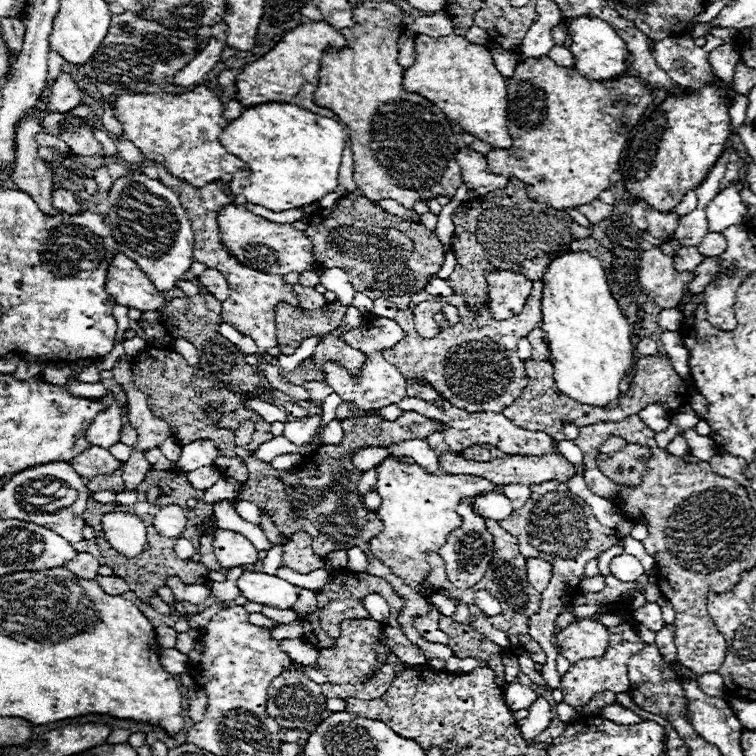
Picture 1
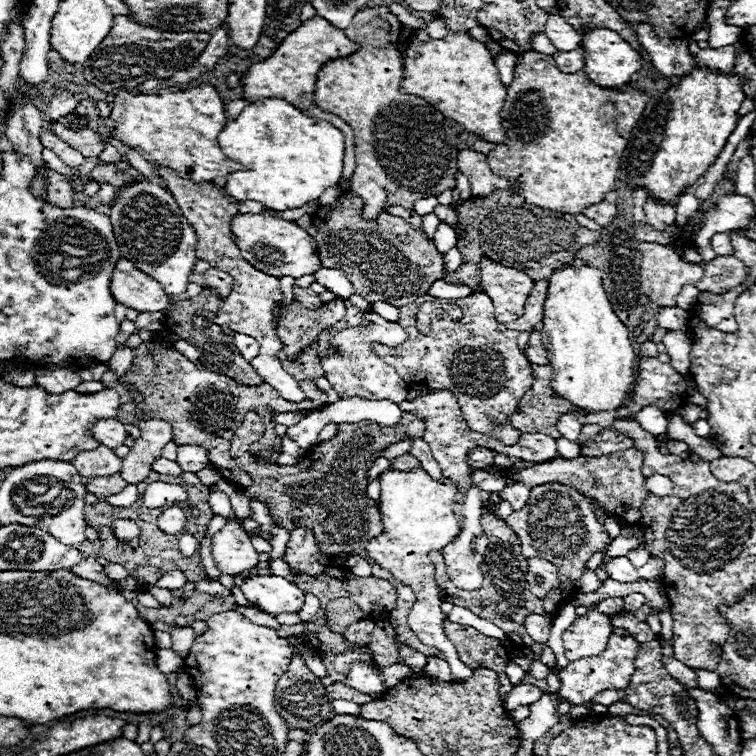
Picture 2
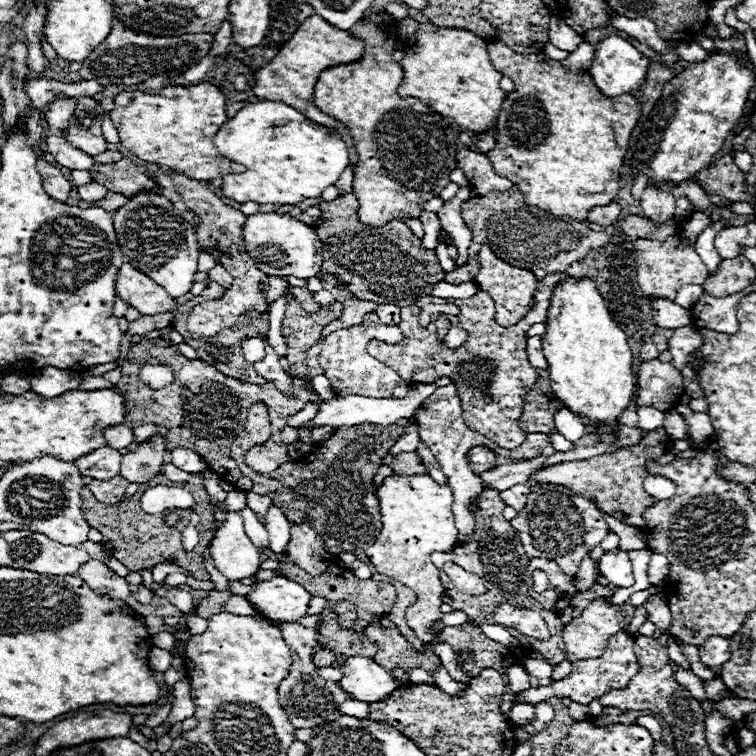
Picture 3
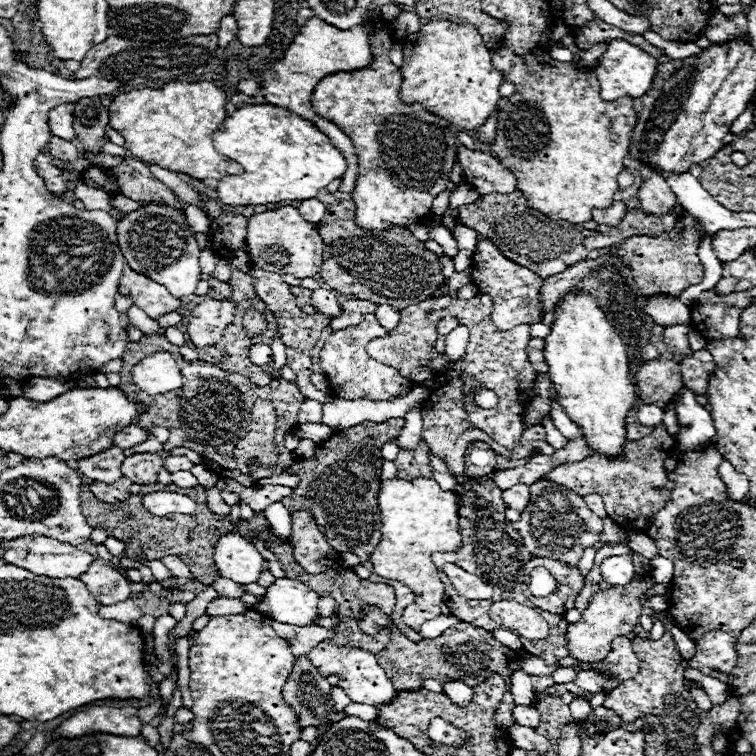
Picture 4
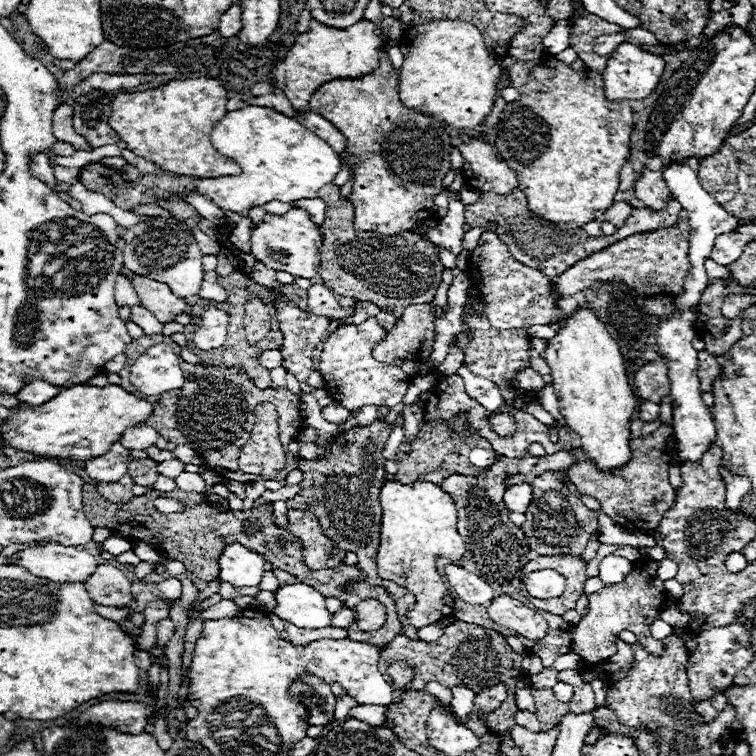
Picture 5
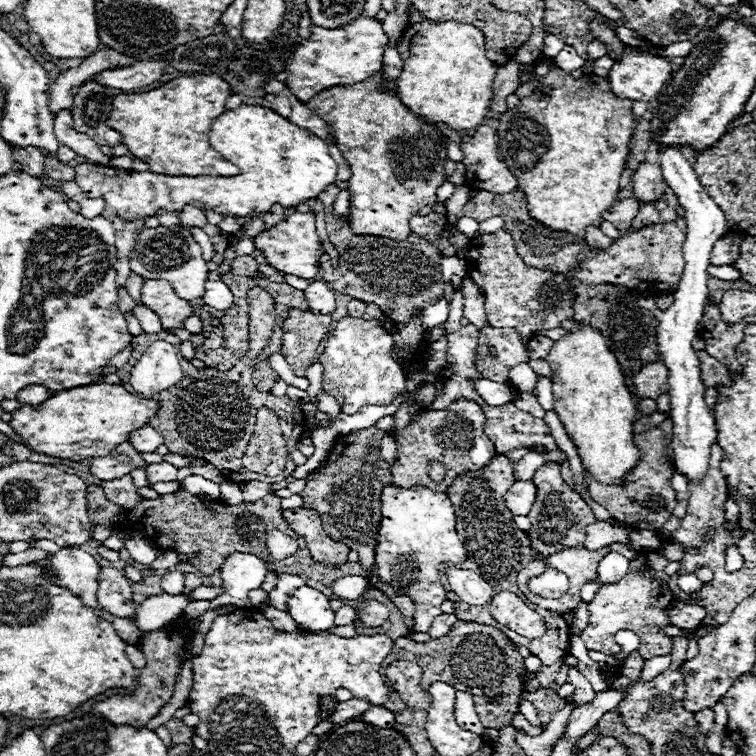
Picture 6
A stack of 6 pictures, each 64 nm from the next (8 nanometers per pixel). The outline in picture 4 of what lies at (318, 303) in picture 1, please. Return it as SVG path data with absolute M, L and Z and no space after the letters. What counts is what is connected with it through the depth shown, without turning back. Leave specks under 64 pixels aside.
M290 286L290 292L294 294L294 298L296 298L296 302L298 302L298 306L302 306L302 310L306 312L306 314L314 314L316 312L316 308L310 304L310 290L306 290L302 286Z

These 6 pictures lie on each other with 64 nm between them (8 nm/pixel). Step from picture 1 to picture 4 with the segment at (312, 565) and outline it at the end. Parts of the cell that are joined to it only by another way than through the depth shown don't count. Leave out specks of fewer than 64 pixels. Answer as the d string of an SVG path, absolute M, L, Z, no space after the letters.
M310 512L292 514L290 546L296 562L310 574L326 572L340 562L340 554L330 548Z

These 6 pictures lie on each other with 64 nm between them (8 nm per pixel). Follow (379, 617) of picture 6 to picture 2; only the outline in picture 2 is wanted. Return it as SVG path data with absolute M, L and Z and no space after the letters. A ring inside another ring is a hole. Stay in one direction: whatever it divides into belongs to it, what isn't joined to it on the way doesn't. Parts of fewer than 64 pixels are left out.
M448 618L444 620L442 626L444 626L448 640L456 646L460 660L466 666L470 666L472 670L484 666L484 668L494 670L500 678L504 676L508 654L506 654L506 648L502 646L500 640L488 638L472 626L454 624ZM376 620L376 630L372 630L372 636L370 636L370 648L374 652L374 660L380 668L384 666L390 666L390 664L396 664L400 660L398 656L398 650L394 646L394 628L388 620Z

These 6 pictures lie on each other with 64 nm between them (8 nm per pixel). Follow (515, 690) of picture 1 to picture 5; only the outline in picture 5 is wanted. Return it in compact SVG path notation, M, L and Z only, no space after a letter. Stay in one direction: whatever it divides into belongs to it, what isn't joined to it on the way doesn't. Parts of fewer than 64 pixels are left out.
M620 638L616 640L616 648L618 648L618 652L614 656L594 664L592 668L588 668L588 672L582 672L582 682L590 684L592 680L598 678L606 684L614 684L614 682L626 678L632 662L634 662L634 654L632 654L632 648L626 642L622 642Z

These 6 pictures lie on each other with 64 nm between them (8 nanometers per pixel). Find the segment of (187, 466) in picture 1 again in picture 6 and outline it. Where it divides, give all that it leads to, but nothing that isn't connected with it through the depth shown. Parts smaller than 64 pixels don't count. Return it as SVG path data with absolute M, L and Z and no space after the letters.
M160 462L160 464L150 464L148 466L150 470L150 480L152 482L158 482L158 480L164 480L164 482L172 482L176 480L176 474L178 474L178 468L168 464L168 462Z

